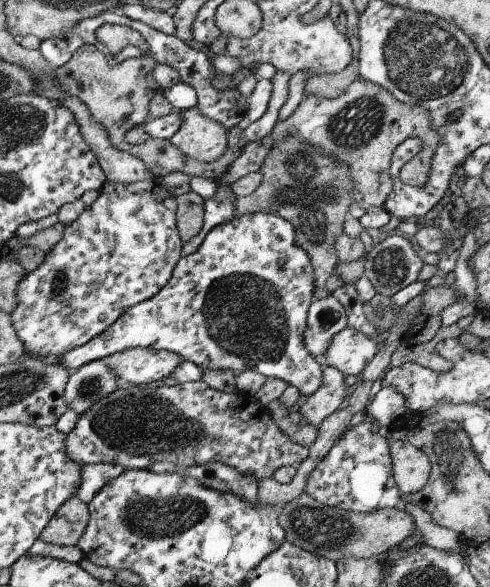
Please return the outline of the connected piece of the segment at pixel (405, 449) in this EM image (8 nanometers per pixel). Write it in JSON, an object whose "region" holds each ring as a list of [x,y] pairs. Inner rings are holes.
{"region":[[[388,441],[393,463],[393,477],[399,491],[417,493],[425,487],[431,473],[431,462],[427,454],[409,441]]]}

